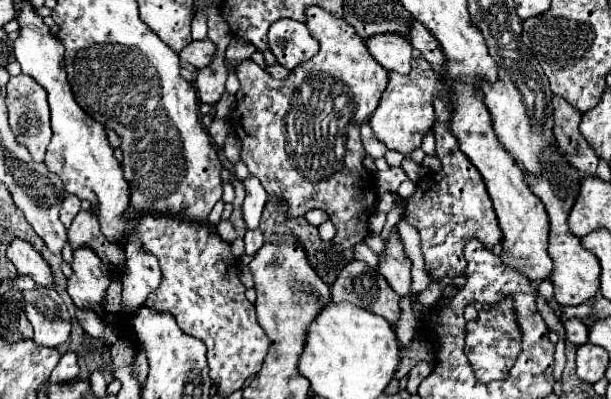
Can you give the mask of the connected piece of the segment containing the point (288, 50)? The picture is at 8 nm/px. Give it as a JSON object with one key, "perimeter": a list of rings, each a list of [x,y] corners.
{"perimeter":[[[278,19],[270,25],[268,49],[282,67],[294,69],[294,65],[300,65],[318,53],[318,41],[310,35],[306,23]]]}

